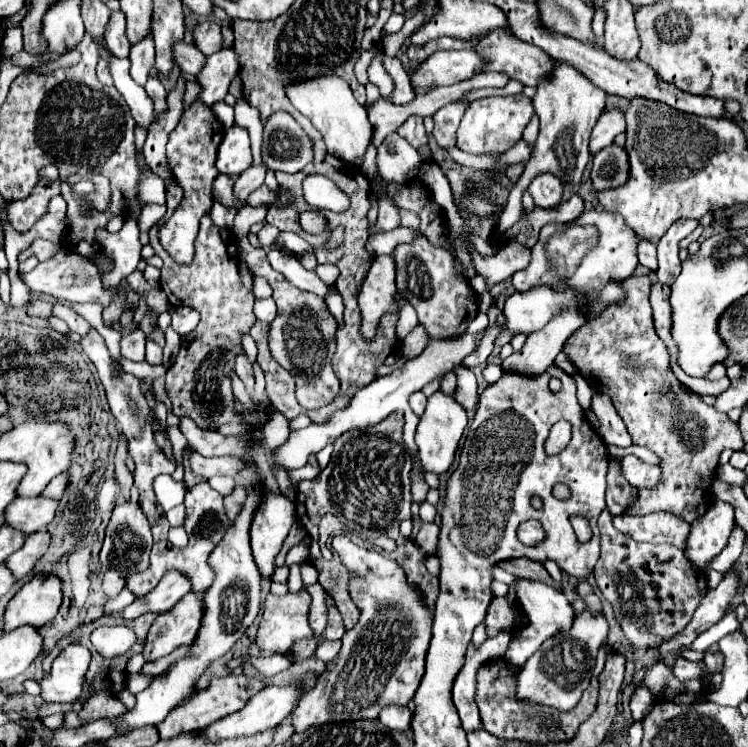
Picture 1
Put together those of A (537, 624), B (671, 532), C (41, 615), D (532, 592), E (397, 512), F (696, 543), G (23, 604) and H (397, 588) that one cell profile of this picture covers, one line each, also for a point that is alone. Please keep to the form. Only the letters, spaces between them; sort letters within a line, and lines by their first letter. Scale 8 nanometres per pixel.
A D
B
C G
E
F
H

